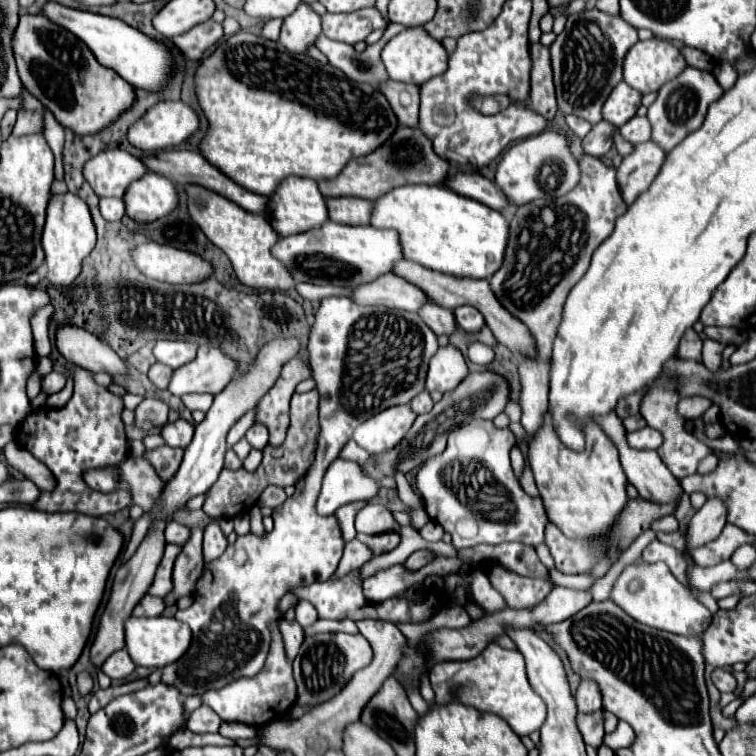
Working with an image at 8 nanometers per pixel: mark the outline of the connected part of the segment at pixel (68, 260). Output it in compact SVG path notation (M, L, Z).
M68 193L52 195L46 211L46 227L42 233L42 247L46 253L46 279L54 285L70 285L82 267L82 259L96 245L96 229L88 211L88 205L78 197Z

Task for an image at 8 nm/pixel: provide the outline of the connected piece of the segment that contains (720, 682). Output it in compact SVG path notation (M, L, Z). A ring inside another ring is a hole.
M714 669L712 671L712 683L716 685L716 689L720 693L736 691L736 679L734 679L734 675L728 669Z

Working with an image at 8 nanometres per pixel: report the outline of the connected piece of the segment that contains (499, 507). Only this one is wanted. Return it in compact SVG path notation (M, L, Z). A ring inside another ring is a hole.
M472 419L468 425L452 431L446 449L418 469L416 489L424 501L424 509L432 521L440 523L452 535L452 545L458 551L480 543L520 541L532 547L544 543L548 517L542 499L524 493L510 467L510 447L514 443L516 437L510 429L498 429L492 421ZM470 521L476 527L462 527Z

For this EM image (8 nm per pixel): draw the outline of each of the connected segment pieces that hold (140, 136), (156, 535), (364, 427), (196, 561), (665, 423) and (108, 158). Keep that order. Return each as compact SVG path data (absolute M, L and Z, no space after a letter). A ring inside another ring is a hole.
M160 101L128 127L128 141L146 153L172 149L198 129L196 113L182 101Z
M164 521L152 523L148 533L144 535L140 547L136 549L136 553L116 571L110 601L108 601L108 605L106 605L102 617L100 617L100 627L98 627L98 633L96 633L96 639L94 639L92 647L90 647L90 663L92 663L92 667L100 667L104 663L104 659L108 659L114 651L118 651L118 649L122 649L126 645L126 641L124 641L124 623L132 615L132 609L138 605L138 601L148 593L148 589L152 585L156 567L160 563L164 547L166 547L164 527L166 527Z
M410 405L388 407L386 411L380 411L378 415L364 421L354 431L354 441L368 453L390 451L404 439L416 417L418 415L410 409Z
M192 529L190 541L182 547L182 553L174 563L174 587L164 597L166 607L176 605L176 601L184 595L194 595L194 587L202 575L202 567L202 529Z
M660 377L660 379L656 381L656 385L652 387L652 391L642 399L640 413L642 413L642 417L646 419L646 423L648 423L650 427L662 431L664 443L662 443L656 451L658 451L662 463L672 471L672 475L674 475L676 479L682 479L682 477L686 477L686 475L690 475L690 473L696 473L698 463L710 453L710 449L708 449L702 441L698 441L696 437L692 437L692 435L688 435L688 433L684 431L684 419L676 413L678 401L680 401L680 397L678 397L678 393L676 393L676 383L670 383L670 381L666 381L664 377Z
M104 149L84 163L82 173L98 197L122 197L128 185L146 173L146 167L122 149Z

